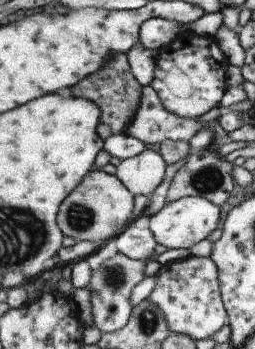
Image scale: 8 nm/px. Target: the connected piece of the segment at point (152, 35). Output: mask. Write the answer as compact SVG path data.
M151 18L138 29L138 42L144 49L160 50L173 41L179 33L180 25L171 20Z

